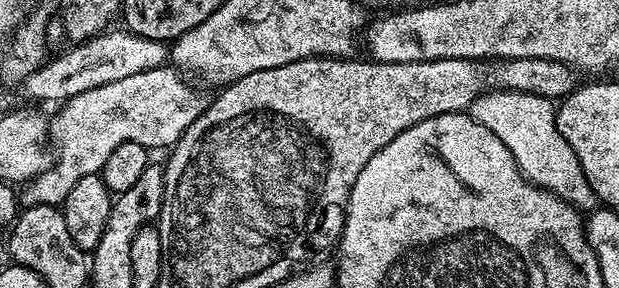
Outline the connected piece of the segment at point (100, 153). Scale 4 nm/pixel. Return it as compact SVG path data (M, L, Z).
M164 66L133 74L129 78L121 78L121 82L109 82L109 86L97 86L93 90L85 90L85 94L77 94L62 105L63 108L49 120L49 144L53 149L53 163L46 172L27 181L21 192L24 205L54 204L62 205L63 200L81 182L81 178L102 173L109 154L121 146L121 142L141 142L149 150L155 148L170 149L180 138L183 131L207 109L209 96L198 92L191 84L186 84L184 77L174 67Z

